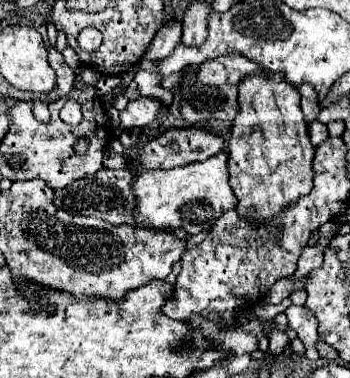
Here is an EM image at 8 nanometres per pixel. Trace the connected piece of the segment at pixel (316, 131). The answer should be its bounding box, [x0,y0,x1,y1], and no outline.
[310,121,330,147]

